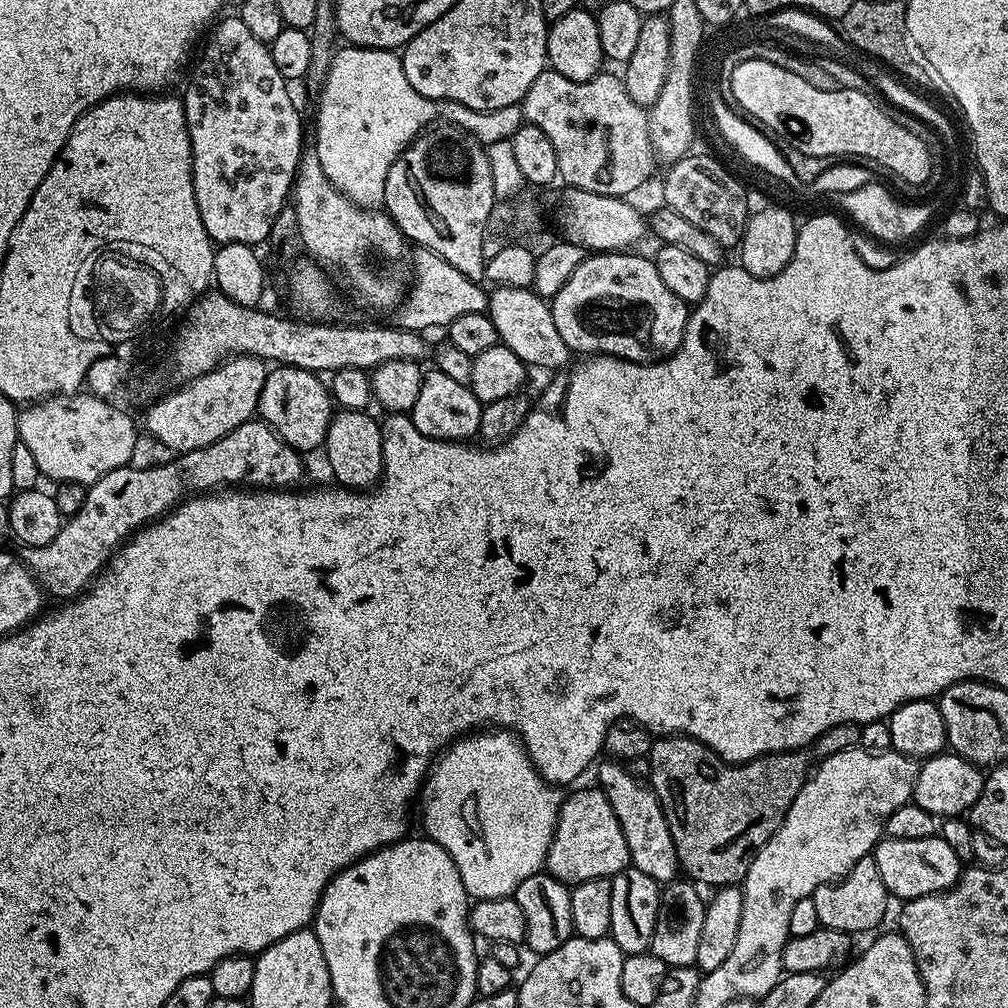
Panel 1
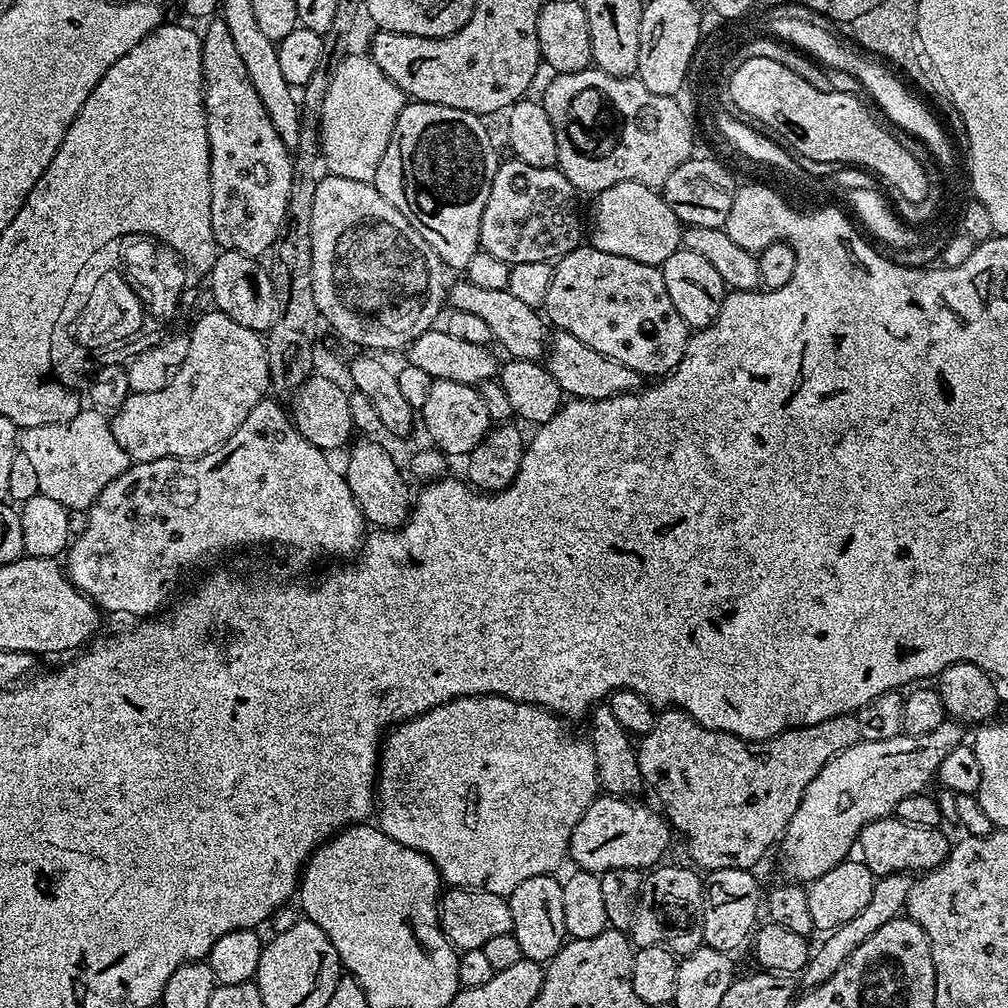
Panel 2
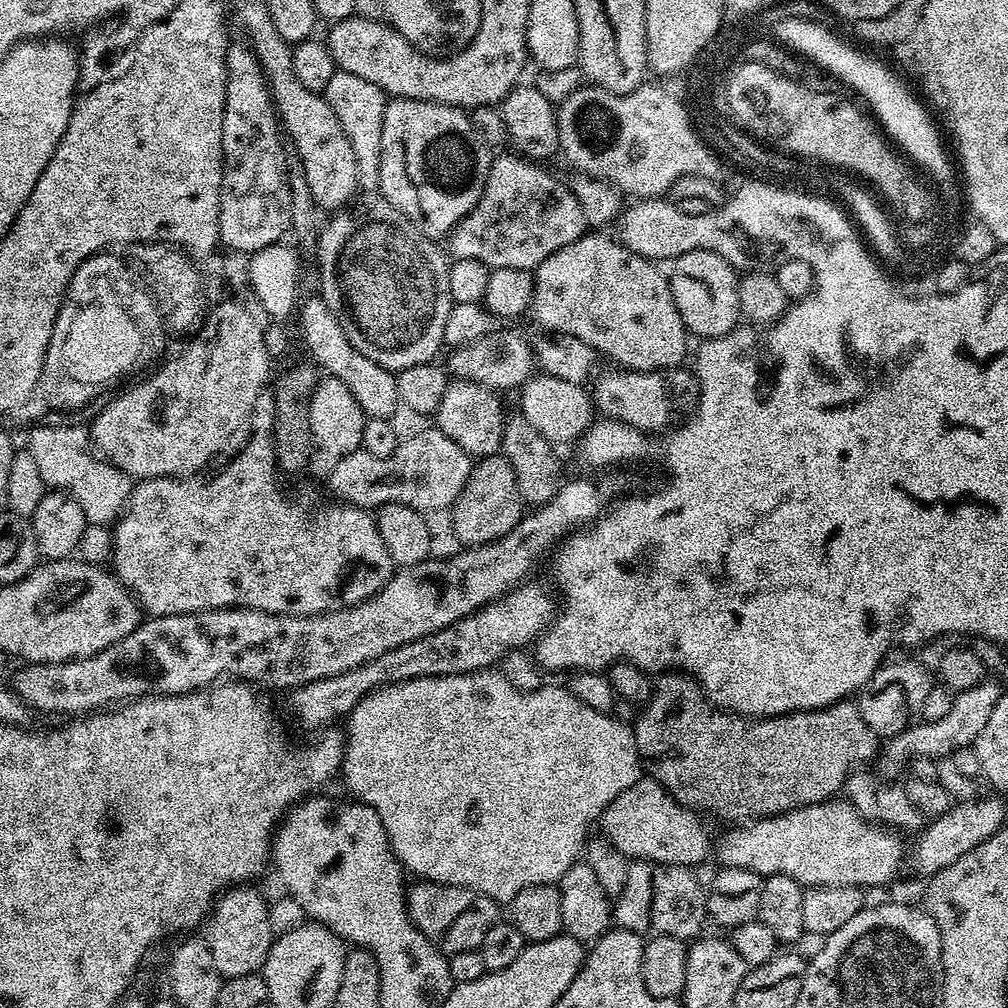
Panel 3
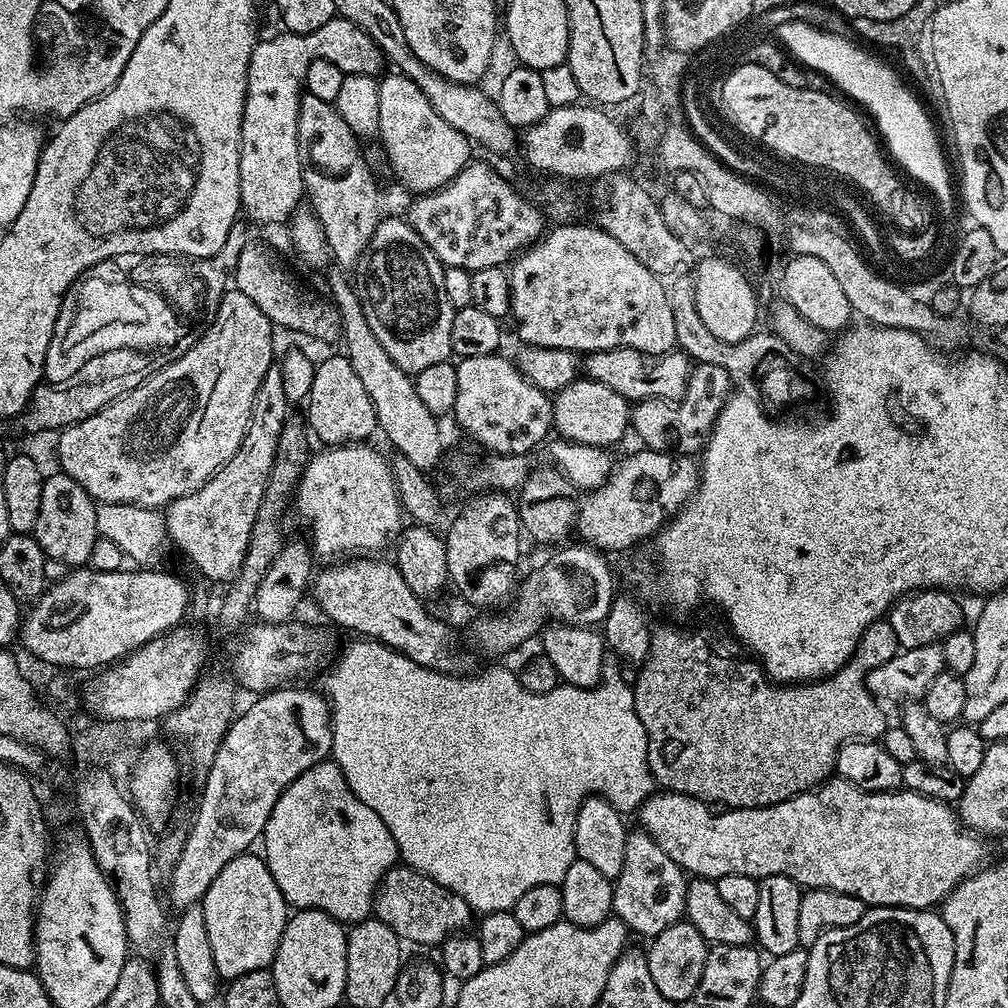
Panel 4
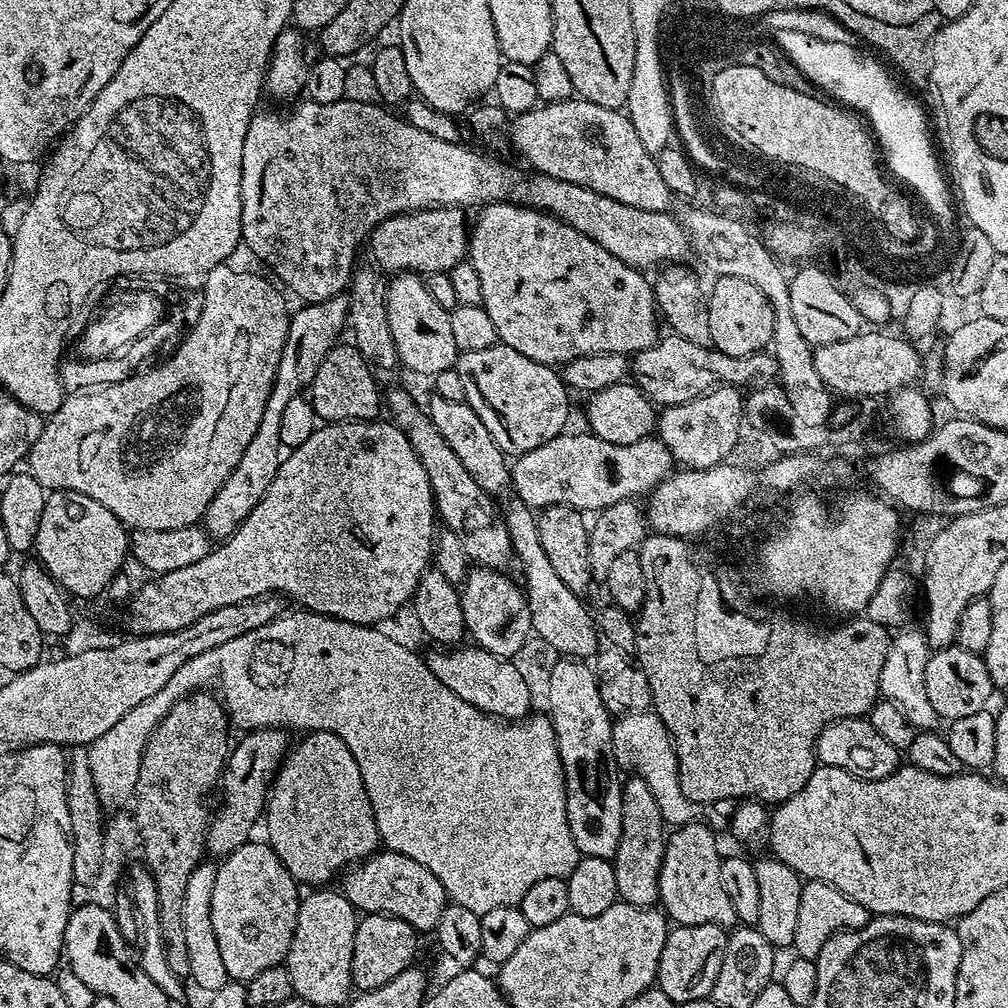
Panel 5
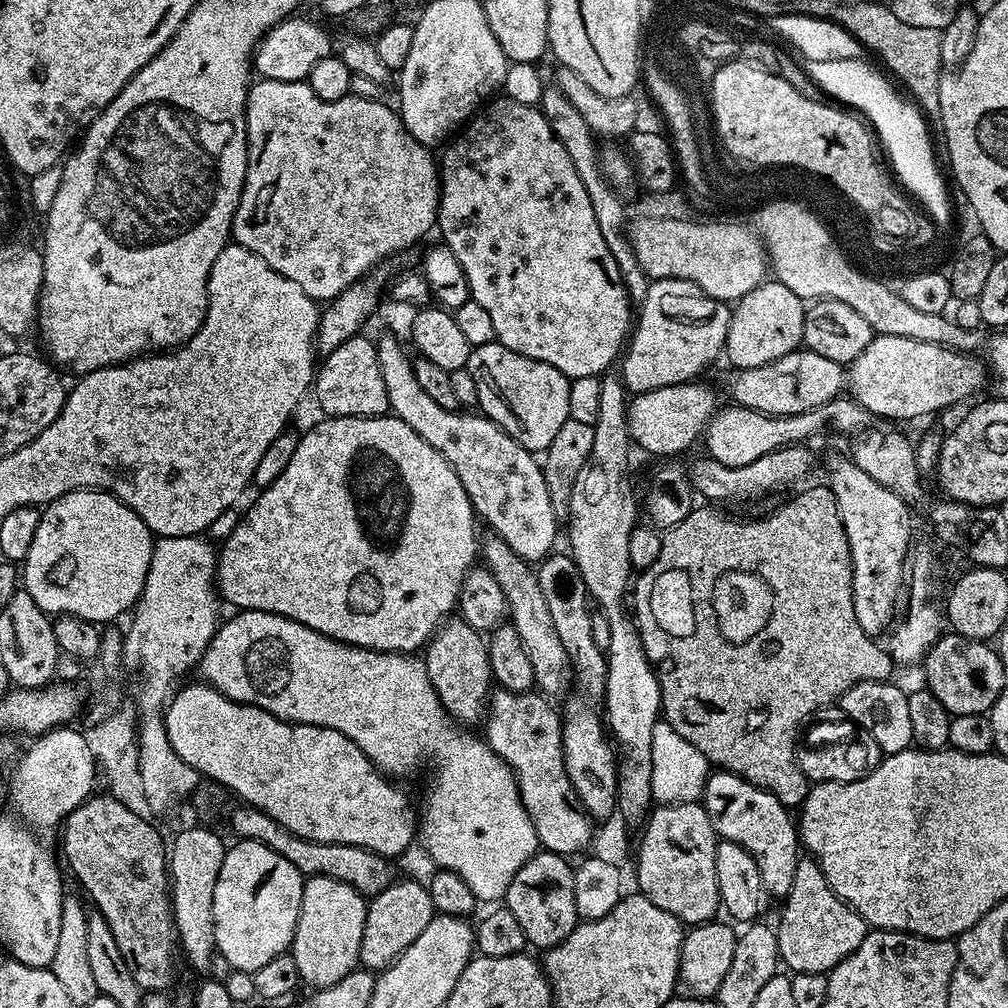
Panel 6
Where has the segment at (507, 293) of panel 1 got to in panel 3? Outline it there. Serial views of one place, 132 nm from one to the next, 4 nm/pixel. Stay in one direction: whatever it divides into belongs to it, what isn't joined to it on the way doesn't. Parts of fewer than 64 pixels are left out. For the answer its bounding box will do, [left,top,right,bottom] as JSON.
[590,366,700,434]

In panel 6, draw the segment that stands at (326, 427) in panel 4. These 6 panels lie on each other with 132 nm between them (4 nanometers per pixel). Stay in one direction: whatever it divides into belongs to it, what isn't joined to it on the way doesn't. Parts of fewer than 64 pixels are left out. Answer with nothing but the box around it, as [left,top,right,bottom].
[314,334,389,417]

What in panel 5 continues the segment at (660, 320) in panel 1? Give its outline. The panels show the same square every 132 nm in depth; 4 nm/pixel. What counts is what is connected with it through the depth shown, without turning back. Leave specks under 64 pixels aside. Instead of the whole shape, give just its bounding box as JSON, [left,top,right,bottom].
[470,204,658,366]

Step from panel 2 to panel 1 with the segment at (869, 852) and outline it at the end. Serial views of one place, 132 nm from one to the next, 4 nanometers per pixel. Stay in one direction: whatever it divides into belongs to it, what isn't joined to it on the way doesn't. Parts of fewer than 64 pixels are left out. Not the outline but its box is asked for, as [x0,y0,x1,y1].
[874,834,962,901]

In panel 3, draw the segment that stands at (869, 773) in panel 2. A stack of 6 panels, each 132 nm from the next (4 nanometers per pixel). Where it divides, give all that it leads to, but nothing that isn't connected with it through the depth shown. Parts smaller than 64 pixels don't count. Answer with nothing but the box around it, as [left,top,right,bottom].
[882,678,1002,778]

